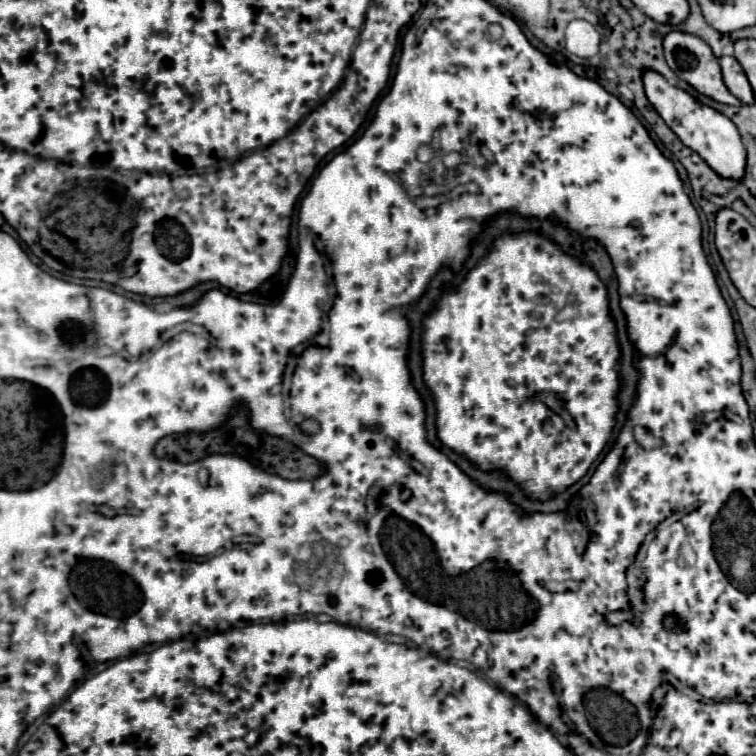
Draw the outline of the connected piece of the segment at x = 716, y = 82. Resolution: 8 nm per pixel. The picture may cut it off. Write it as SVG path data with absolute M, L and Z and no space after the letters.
M671 31L665 39L663 39L663 47L665 47L665 59L667 65L673 69L673 73L677 73L677 77L681 77L683 81L687 81L697 93L707 95L719 103L727 103L727 105L741 105L741 101L737 97L733 97L729 93L729 89L723 83L723 75L721 75L721 67L719 67L719 59L713 55L711 47L701 41L695 35L689 33L681 33L681 31Z

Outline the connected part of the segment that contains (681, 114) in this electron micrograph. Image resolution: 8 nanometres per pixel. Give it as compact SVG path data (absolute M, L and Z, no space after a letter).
M647 71L643 75L643 85L645 85L647 99L651 101L655 111L661 115L661 119L673 129L673 133L689 149L701 155L701 159L705 159L705 163L713 171L717 171L717 175L721 175L723 179L741 179L741 175L745 175L747 153L745 153L741 135L729 117L699 103L697 99L693 99L689 93L681 91L679 87L673 87L671 83L667 83L665 77L661 77L655 71Z

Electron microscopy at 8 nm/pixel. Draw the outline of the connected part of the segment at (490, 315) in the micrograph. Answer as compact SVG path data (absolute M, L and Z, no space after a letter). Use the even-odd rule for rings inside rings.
M519 233L519 235L503 235L495 241L493 251L479 261L479 265L467 275L467 279L459 285L455 293L441 295L437 309L431 311L423 321L423 379L435 395L437 403L437 431L439 439L453 451L465 455L481 469L503 469L511 479L515 479L529 497L545 501L553 493L559 493L573 485L581 475L587 473L595 457L607 445L611 427L615 425L617 413L617 371L615 363L619 361L619 347L615 339L615 325L609 317L607 307L607 289L597 277L597 273L581 263L575 257L567 257L559 251L557 245L547 241L537 233ZM569 303L577 303L577 317L571 321L555 321L555 315ZM547 406L564 417L547 417Z

